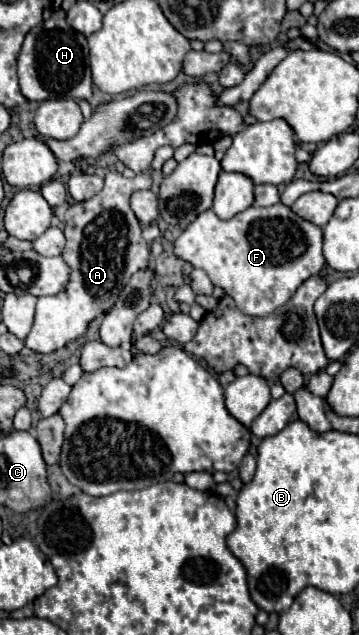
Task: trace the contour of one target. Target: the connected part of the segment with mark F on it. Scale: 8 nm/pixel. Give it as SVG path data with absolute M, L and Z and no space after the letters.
M274 204L268 208L250 206L230 220L220 220L212 210L206 210L174 242L174 254L190 262L194 268L206 270L212 284L224 288L224 292L234 298L238 310L248 316L268 316L278 306L286 304L304 280L320 274L326 264L322 254L322 228L296 216L284 204Z

